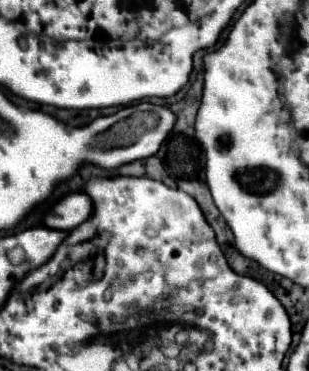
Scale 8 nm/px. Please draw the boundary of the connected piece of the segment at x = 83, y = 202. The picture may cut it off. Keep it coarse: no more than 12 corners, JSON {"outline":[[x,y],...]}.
{"outline":[[67,193],[43,217],[49,229],[71,231],[91,215],[83,193]]}

